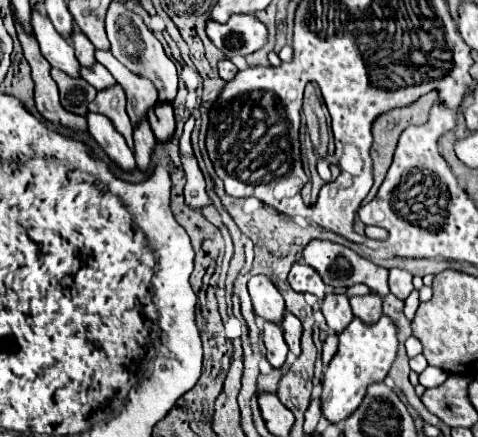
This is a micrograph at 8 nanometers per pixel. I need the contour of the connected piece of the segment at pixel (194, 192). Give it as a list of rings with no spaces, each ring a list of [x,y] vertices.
[[[190,118],[184,124],[182,136],[180,136],[180,158],[182,158],[182,168],[184,168],[184,174],[186,174],[184,202],[192,210],[200,212],[204,206],[212,204],[212,200],[206,194],[206,182],[204,182],[204,176],[202,176],[202,172],[198,168],[198,162],[194,158],[194,152],[192,152],[192,144],[190,144],[192,128],[194,128],[194,118]]]

